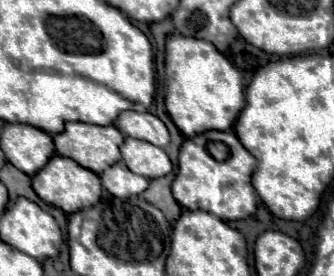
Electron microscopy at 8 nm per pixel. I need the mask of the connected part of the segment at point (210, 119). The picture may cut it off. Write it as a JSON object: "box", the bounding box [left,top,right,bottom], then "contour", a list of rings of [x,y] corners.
{"box":[165,35,245,137],"contour":[[[170,35],[166,41],[165,73],[166,111],[184,137],[194,137],[212,129],[232,129],[236,115],[245,105],[242,72],[216,51],[212,43]]]}

